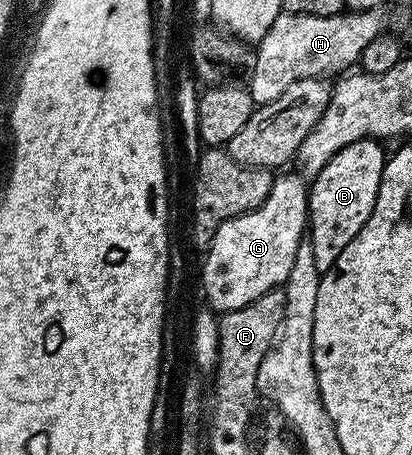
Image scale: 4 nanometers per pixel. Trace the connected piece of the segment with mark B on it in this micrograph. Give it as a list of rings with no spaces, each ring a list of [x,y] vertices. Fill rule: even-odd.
[[[362,137],[357,143],[349,143],[349,147],[341,147],[325,167],[310,182],[307,194],[307,220],[309,222],[309,240],[313,247],[313,260],[321,271],[333,267],[337,263],[337,255],[353,243],[357,231],[365,227],[369,215],[373,215],[373,207],[377,203],[377,191],[381,187],[381,175],[385,164],[385,152],[378,140]]]

